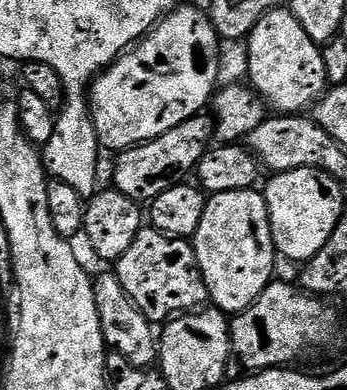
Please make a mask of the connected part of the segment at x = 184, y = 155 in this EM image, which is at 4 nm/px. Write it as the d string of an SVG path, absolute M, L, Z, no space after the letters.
M200 114L181 122L181 126L173 126L173 130L165 130L165 134L157 138L138 144L135 148L125 149L114 157L114 191L125 194L137 202L156 200L174 184L184 183L190 177L187 175L190 172L192 175L198 169L201 158L212 147L214 136L214 119L210 115Z

